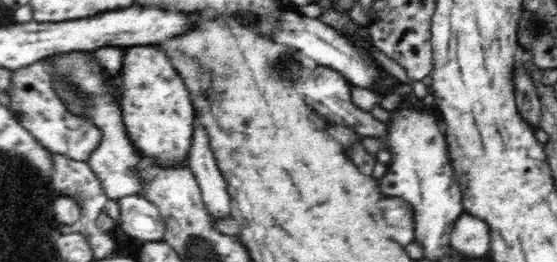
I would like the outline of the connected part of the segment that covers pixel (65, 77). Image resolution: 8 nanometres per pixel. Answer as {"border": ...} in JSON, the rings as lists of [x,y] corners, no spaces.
{"border":[[[74,50],[48,56],[46,61],[54,65],[52,83],[56,89],[56,96],[64,101],[70,114],[88,118],[101,130],[100,144],[88,158],[88,165],[109,199],[116,200],[128,195],[143,196],[143,179],[137,174],[136,165],[141,161],[141,154],[127,137],[127,130],[122,121],[121,103],[113,98],[111,84],[103,78],[103,68],[97,64],[96,53],[91,51]]]}

